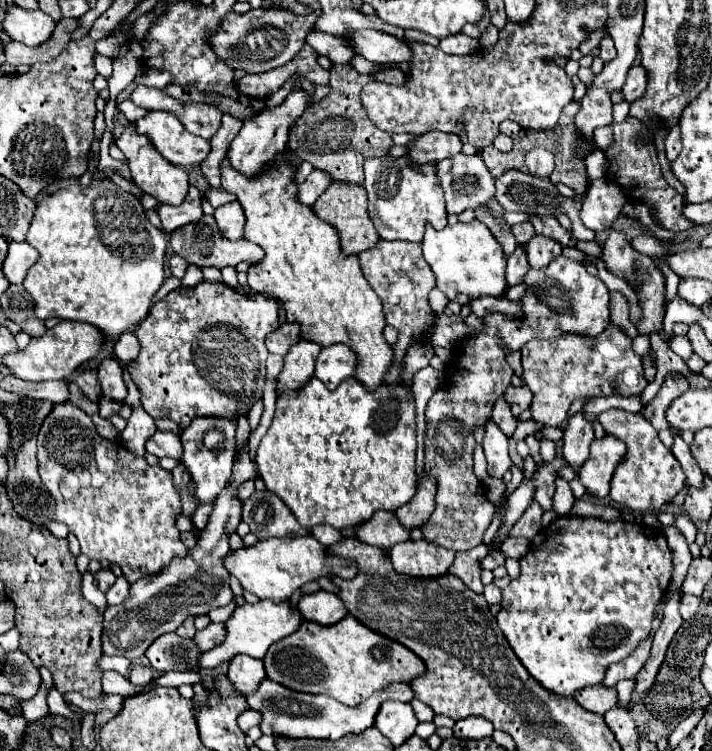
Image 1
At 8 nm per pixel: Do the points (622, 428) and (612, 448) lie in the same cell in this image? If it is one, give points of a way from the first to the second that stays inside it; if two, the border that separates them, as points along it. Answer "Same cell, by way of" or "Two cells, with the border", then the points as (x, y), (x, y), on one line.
Two cells, with the border (607, 434), (616, 436), (627, 445), (627, 458), (620, 463), (612, 477), (609, 496)

